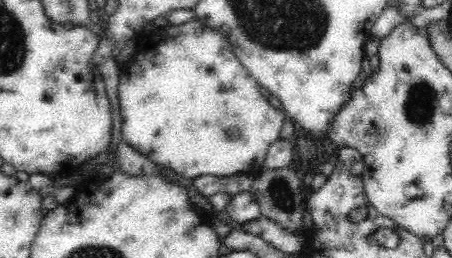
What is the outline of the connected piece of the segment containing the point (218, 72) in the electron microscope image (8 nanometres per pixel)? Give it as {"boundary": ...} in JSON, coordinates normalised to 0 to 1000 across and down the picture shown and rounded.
{"boundary":[[[425,74],[418,85],[385,101],[374,93],[361,112],[347,112],[334,128],[330,151],[316,151],[303,167],[303,198],[299,213],[290,221],[290,236],[277,252],[277,291],[268,275],[263,291],[263,403],[268,403],[268,500],[270,535],[290,578],[303,585],[325,609],[345,640],[361,640],[361,647],[374,651],[378,663],[396,674],[405,690],[431,694],[449,678],[471,678],[480,686],[507,686],[520,671],[538,671],[549,678],[562,678],[573,671],[582,655],[582,632],[586,624],[591,585],[600,570],[602,554],[608,554],[622,516],[622,492],[631,469],[633,446],[628,430],[608,422],[595,399],[595,391],[575,364],[573,322],[566,318],[549,279],[540,271],[535,248],[520,229],[518,205],[511,198],[504,151],[485,116],[469,116],[462,105],[449,105],[449,93],[440,93],[440,78]]]}

